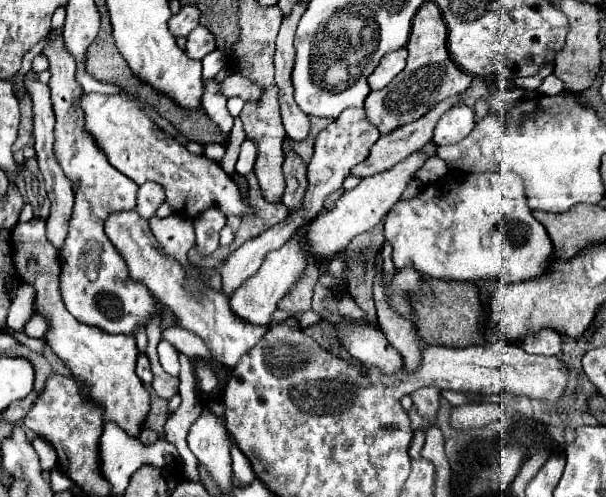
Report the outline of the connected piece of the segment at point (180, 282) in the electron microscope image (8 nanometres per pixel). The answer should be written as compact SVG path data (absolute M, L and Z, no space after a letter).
M116 212L112 216L106 218L104 224L104 232L110 238L110 242L118 248L118 252L122 254L122 258L128 264L130 276L142 284L146 284L150 288L150 292L160 300L160 304L164 304L166 308L170 308L176 318L178 324L184 330L190 330L192 334L196 334L198 338L204 340L204 344L208 346L208 350L212 352L212 358L222 362L224 366L236 366L236 362L248 354L248 350L252 346L258 344L258 340L262 340L262 336L266 334L268 328L260 328L260 326L250 326L244 320L238 320L228 306L228 298L222 292L216 292L212 288L206 288L200 296L192 296L186 288L184 288L184 266L174 258L162 252L158 240L154 238L148 220L142 220L142 216L138 216L138 212Z

